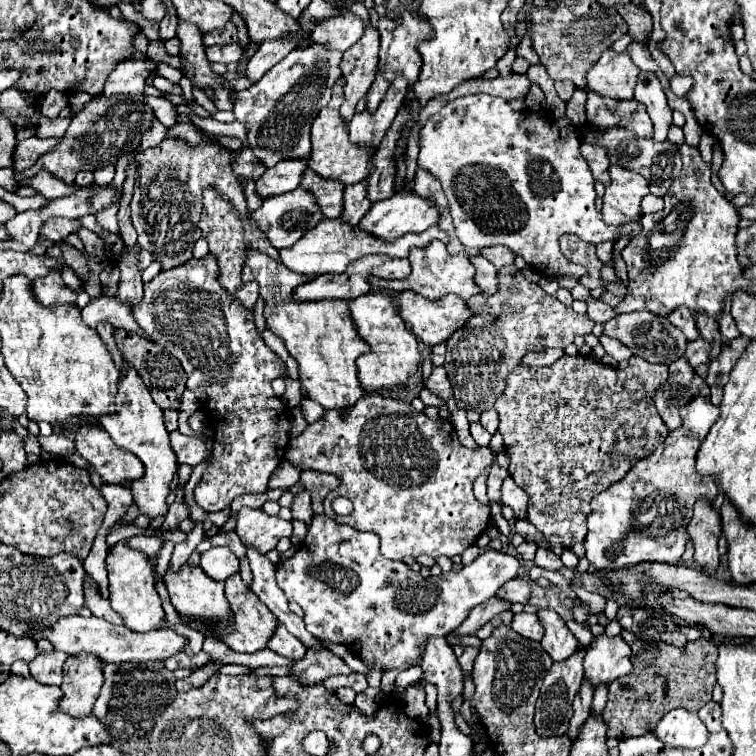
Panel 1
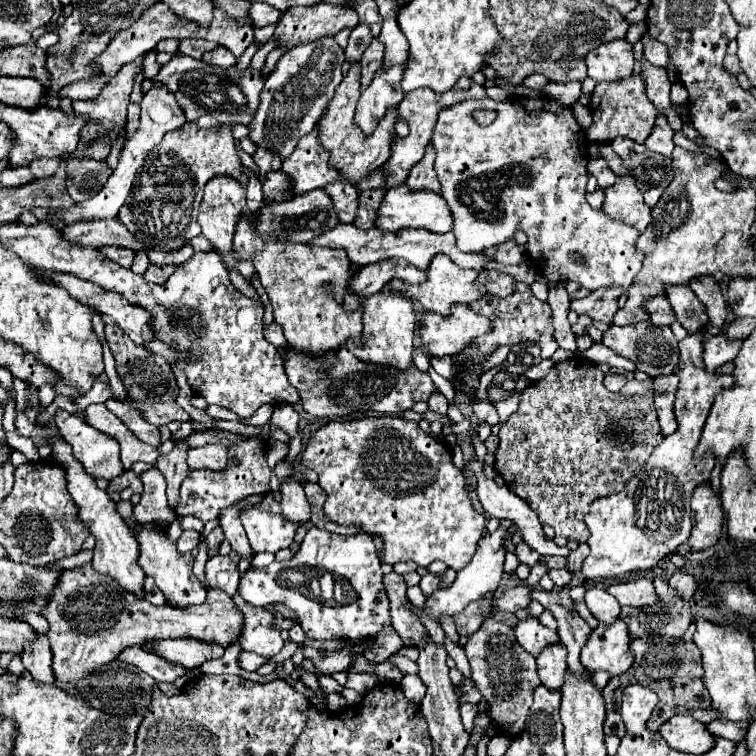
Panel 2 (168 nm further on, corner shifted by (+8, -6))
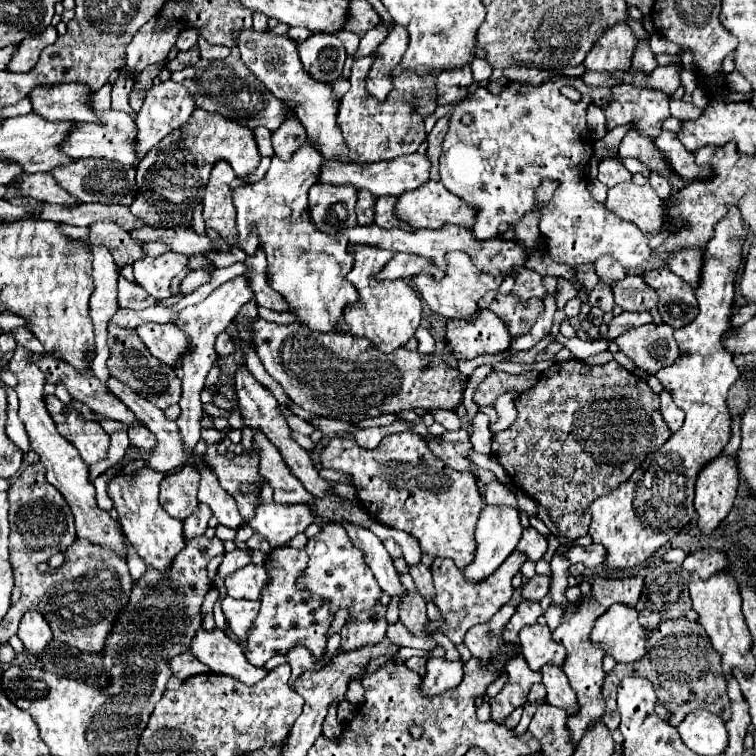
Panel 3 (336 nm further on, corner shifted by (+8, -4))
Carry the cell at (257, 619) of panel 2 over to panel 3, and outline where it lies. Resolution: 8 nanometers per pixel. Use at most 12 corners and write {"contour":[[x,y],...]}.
{"contour":[[225,597],[221,609],[237,639],[259,613],[259,601]]}

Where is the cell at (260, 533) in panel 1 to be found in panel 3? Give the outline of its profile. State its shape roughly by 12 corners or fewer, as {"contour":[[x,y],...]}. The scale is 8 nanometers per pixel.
{"contour":[[259,505],[249,525],[271,547],[315,521],[309,505]]}

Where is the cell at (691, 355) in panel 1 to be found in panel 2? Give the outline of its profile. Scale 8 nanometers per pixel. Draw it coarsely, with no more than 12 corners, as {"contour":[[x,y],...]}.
{"contour":[[713,335],[703,345],[705,369],[733,361],[741,341]]}

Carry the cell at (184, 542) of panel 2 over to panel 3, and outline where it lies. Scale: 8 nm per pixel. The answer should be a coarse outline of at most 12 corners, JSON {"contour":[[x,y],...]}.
{"contour":[[205,503],[183,521],[187,537],[203,535],[211,509]]}

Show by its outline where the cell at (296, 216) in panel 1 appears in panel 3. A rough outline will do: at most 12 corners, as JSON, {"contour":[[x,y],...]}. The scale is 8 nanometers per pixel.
{"contour":[[315,183],[311,221],[329,235],[357,225],[355,187]]}

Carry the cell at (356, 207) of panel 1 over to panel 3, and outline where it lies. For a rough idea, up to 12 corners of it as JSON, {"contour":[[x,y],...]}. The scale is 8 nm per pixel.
{"contour":[[377,197],[375,225],[415,231],[395,217],[397,197]]}

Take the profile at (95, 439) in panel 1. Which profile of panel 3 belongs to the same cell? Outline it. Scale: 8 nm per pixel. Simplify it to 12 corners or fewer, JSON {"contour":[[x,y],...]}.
{"contour":[[45,395],[57,431],[87,465],[107,457],[109,435],[71,403]]}

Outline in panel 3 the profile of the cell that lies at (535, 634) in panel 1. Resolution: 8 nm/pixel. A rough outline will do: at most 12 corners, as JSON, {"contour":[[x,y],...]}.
{"contour":[[547,625],[521,629],[521,653],[533,671],[563,667],[565,649]]}

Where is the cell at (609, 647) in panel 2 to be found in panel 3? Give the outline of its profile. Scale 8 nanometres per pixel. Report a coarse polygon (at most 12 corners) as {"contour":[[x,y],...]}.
{"contour":[[611,605],[593,643],[617,663],[639,661],[651,631],[633,607]]}

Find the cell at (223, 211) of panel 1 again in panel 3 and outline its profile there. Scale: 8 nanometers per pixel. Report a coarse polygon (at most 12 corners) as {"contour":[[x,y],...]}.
{"contour":[[227,161],[213,165],[203,217],[227,243],[237,237]]}

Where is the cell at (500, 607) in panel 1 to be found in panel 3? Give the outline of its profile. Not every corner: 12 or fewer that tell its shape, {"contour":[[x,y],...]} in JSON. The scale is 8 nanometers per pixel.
{"contour":[[535,575],[523,587],[523,599],[541,601],[549,593],[549,575]]}

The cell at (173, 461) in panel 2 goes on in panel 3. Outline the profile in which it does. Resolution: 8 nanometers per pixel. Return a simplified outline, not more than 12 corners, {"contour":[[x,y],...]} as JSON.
{"contour":[[249,277],[217,287],[183,309],[177,327],[191,337],[181,369],[177,425],[199,443],[201,391],[217,361],[215,337],[255,299]]}

